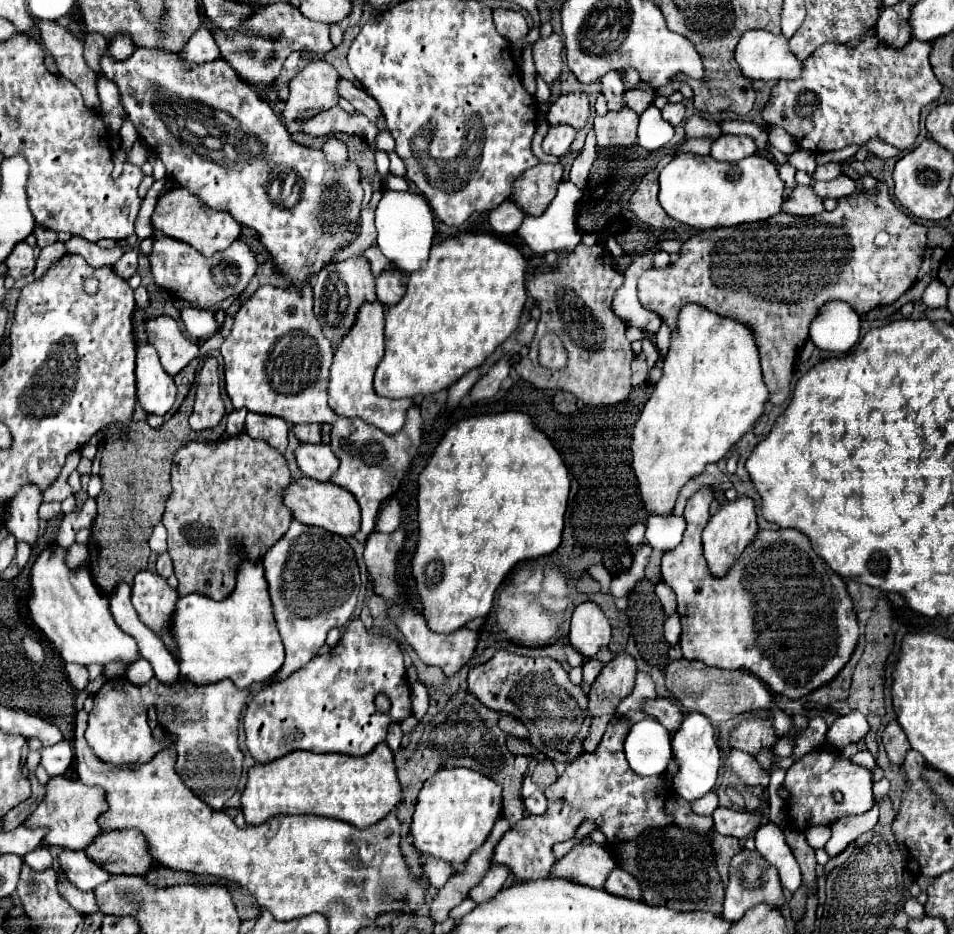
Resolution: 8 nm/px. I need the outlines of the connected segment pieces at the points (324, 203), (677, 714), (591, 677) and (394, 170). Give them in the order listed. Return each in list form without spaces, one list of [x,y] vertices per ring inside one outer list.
[[[137,47],[135,53],[121,63],[105,55],[103,71],[107,79],[119,85],[127,119],[165,163],[167,177],[201,197],[211,209],[227,209],[243,227],[255,229],[259,241],[273,257],[275,271],[289,279],[297,291],[303,291],[305,283],[311,283],[313,275],[319,275],[319,271],[333,261],[333,255],[357,237],[357,219],[361,219],[363,201],[359,167],[353,161],[335,167],[325,159],[321,149],[293,143],[271,105],[247,87],[223,59],[187,71],[177,53]]]
[[[669,697],[645,701],[645,713],[651,715],[655,721],[659,721],[671,735],[675,735],[681,729],[681,723],[685,717],[681,705]]]
[[[589,659],[585,665],[583,665],[583,681],[585,683],[593,683],[597,679],[597,675],[601,673],[603,669],[603,663],[599,659]]]
[[[391,151],[391,153],[387,153],[389,155],[389,173],[391,175],[395,175],[395,177],[403,177],[403,173],[405,173],[405,167],[403,167],[403,161],[399,159],[399,155],[395,155],[395,151]]]

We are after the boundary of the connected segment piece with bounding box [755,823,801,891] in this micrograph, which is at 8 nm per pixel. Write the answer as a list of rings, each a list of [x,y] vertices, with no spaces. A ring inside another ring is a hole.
[[[765,823],[757,831],[757,851],[779,869],[779,877],[785,889],[797,891],[801,887],[801,871],[799,865],[791,853],[791,849],[785,843],[785,835],[779,827],[773,823]]]

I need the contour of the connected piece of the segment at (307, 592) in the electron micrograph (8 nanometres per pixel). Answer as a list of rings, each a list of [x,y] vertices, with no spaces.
[[[291,521],[289,531],[265,553],[263,567],[285,645],[285,663],[275,675],[275,681],[281,681],[317,655],[333,627],[347,625],[357,607],[361,577],[353,549],[341,535],[299,521]]]

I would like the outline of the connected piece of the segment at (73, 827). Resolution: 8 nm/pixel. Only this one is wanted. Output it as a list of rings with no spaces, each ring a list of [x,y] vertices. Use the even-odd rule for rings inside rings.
[[[51,777],[47,783],[47,797],[39,803],[39,807],[33,811],[33,815],[25,821],[27,827],[37,829],[37,827],[47,827],[49,833],[45,835],[43,845],[47,847],[61,847],[61,849],[85,849],[103,829],[99,827],[97,819],[107,811],[107,799],[105,799],[105,791],[101,787],[89,787],[83,785],[81,781],[73,781],[67,777]]]

